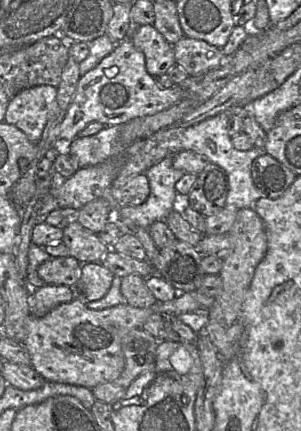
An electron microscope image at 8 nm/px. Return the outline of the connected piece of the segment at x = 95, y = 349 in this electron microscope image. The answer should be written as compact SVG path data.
M197 291L178 294L167 302L158 302L146 308L136 308L127 303L119 304L103 310L91 310L86 307L86 300L75 297L68 303L60 304L43 317L30 315L27 319L27 335L23 347L27 350L31 367L45 381L94 388L95 386L117 379L125 366L121 340L132 329L141 328L145 321L154 313L165 313L178 316L195 311L208 311L214 297L206 296Z

